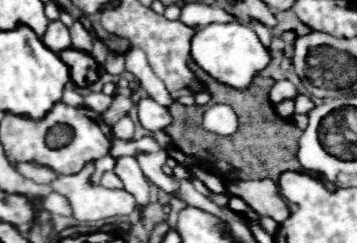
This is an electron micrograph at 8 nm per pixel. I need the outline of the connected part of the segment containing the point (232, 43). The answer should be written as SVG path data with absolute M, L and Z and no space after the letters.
M211 23L203 29L197 29L191 39L191 57L193 61L221 85L229 85L233 89L247 89L253 77L267 67L269 51L261 45L259 37L249 25L243 23Z

